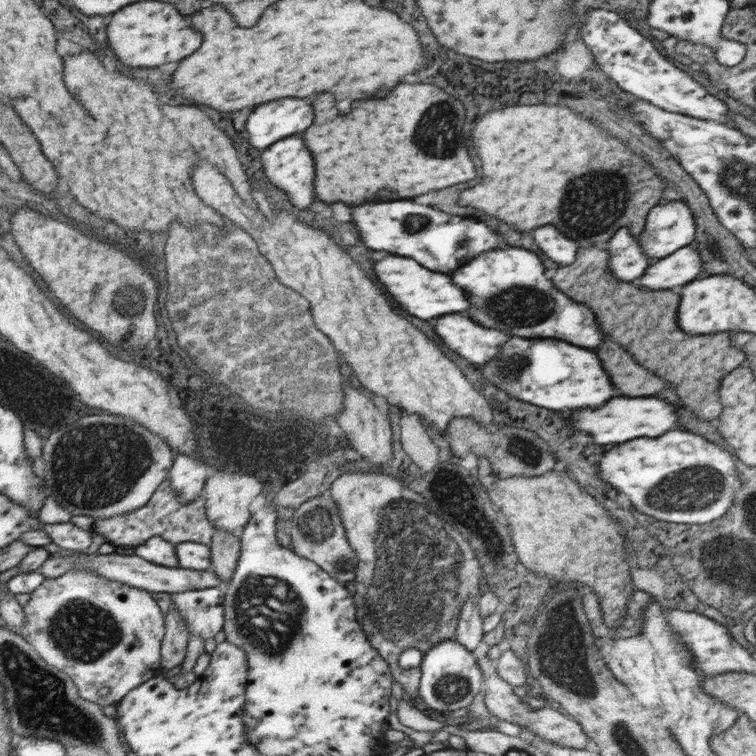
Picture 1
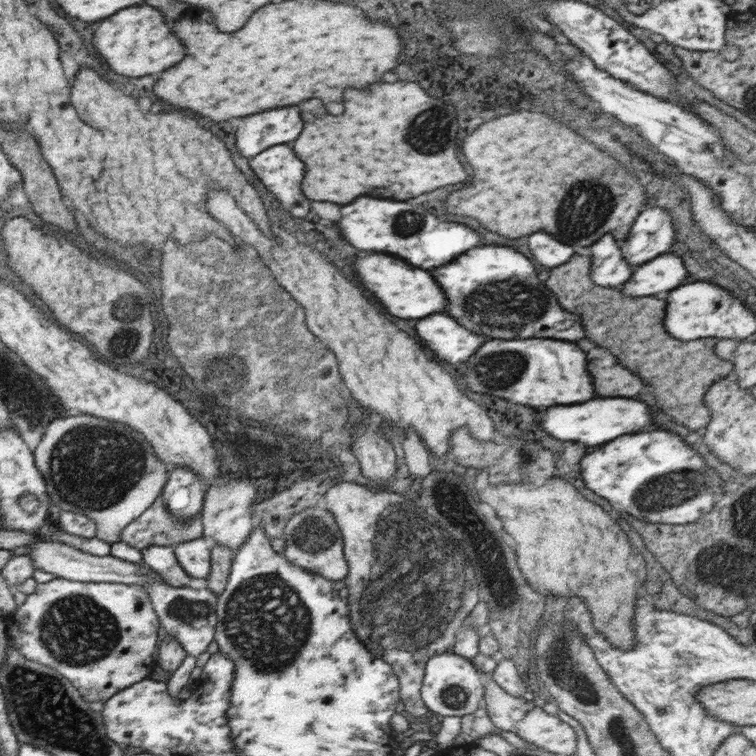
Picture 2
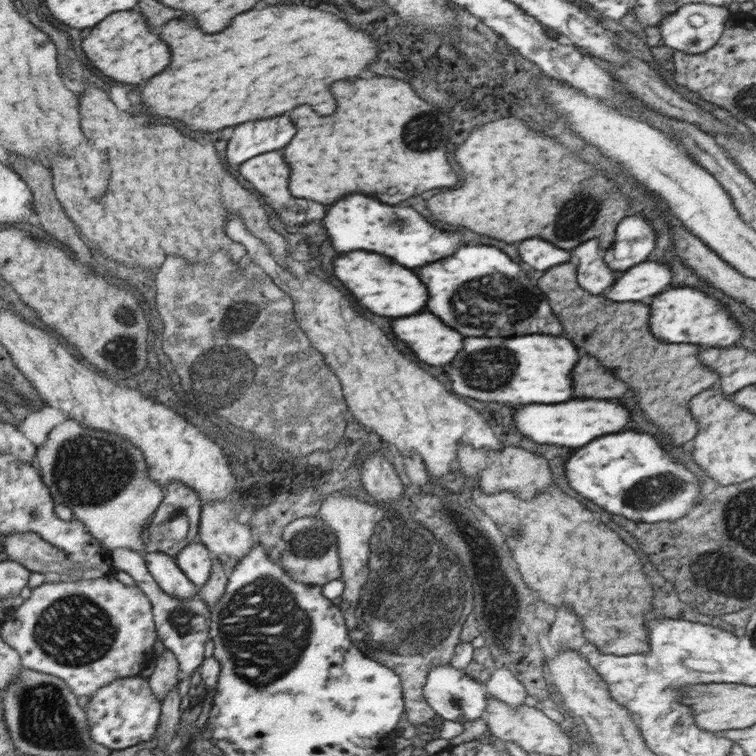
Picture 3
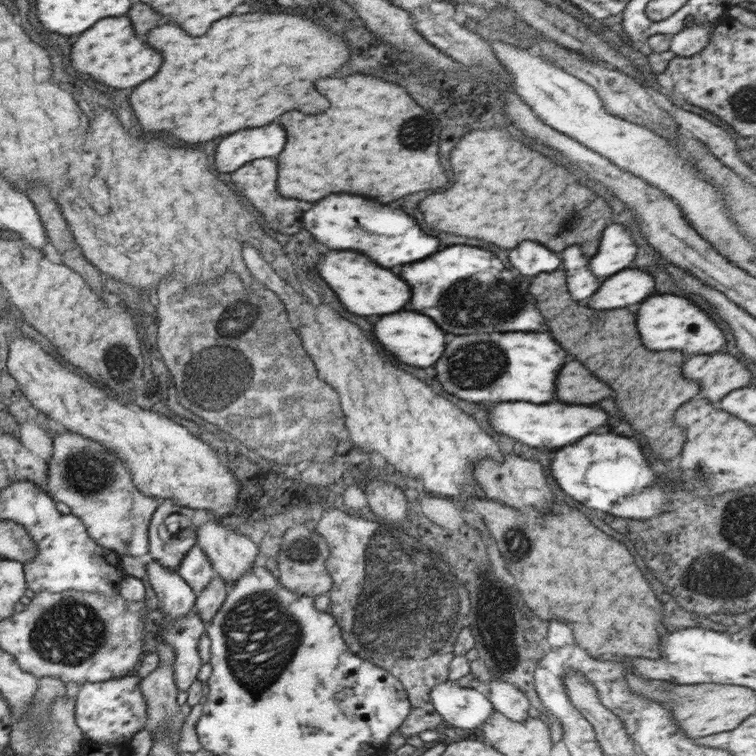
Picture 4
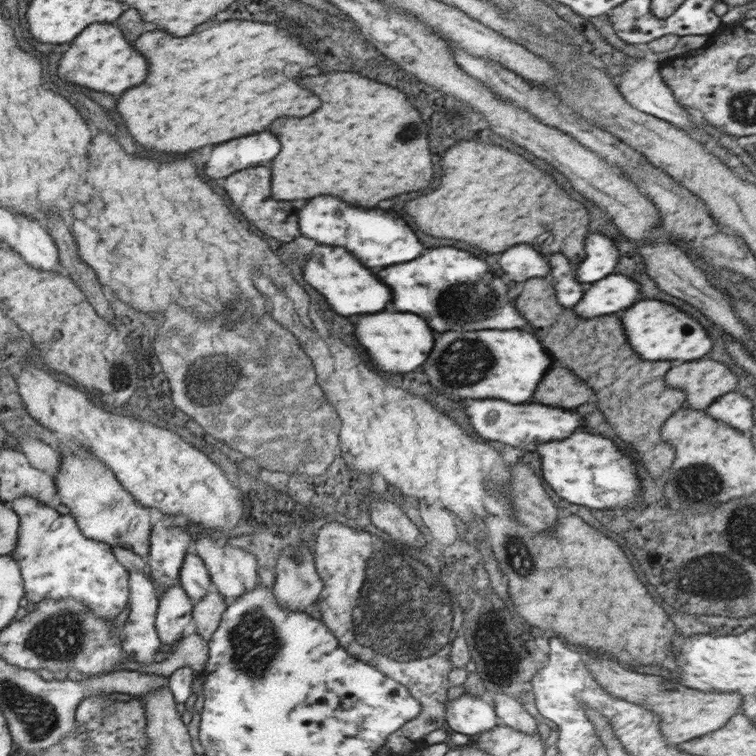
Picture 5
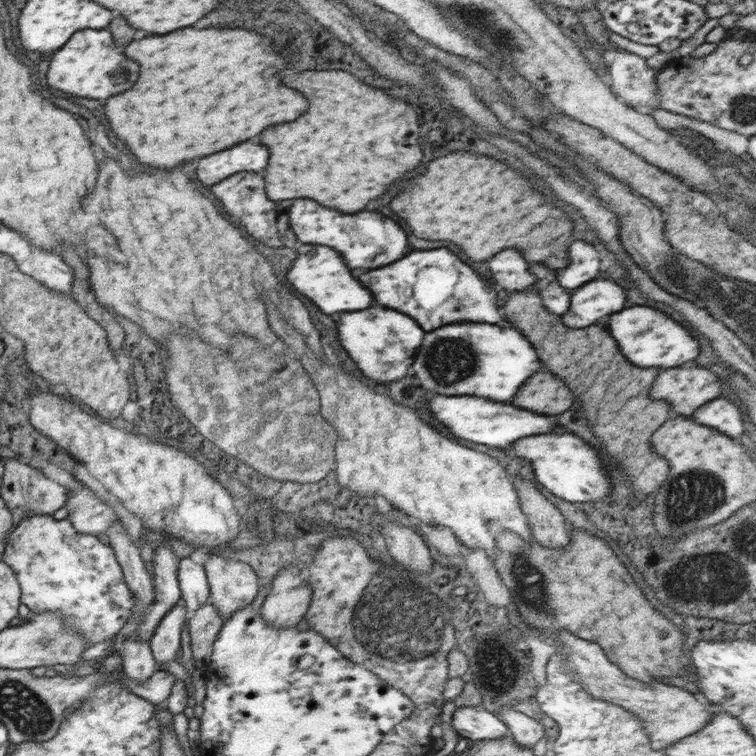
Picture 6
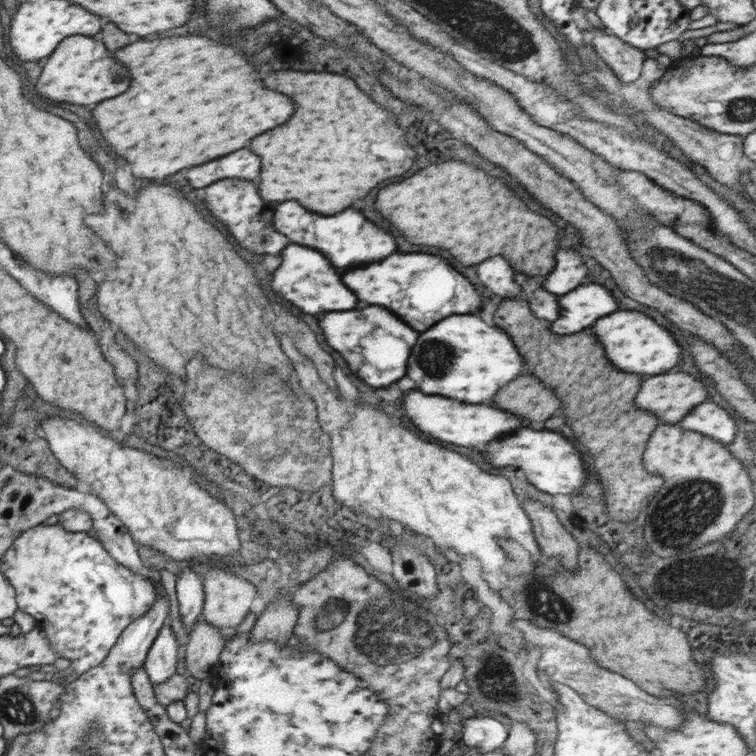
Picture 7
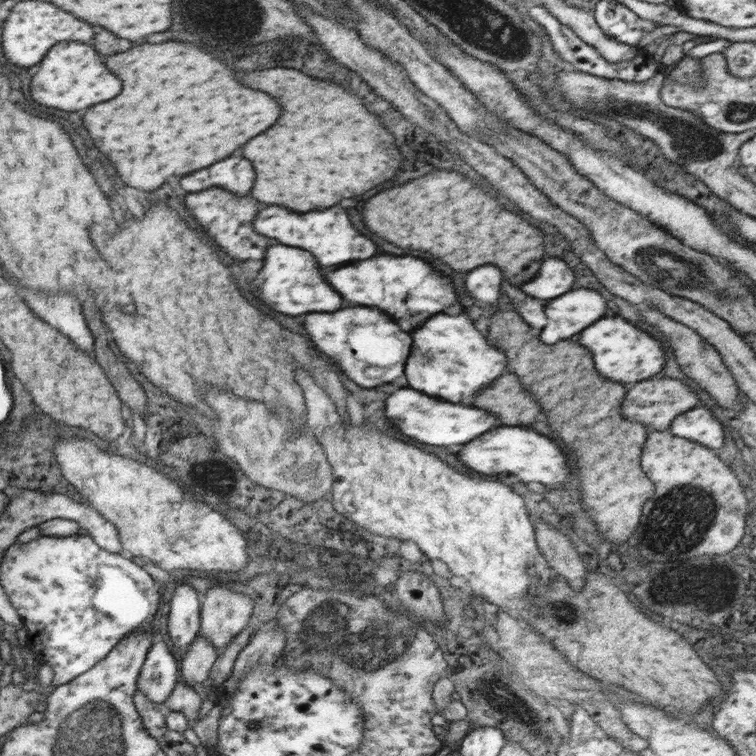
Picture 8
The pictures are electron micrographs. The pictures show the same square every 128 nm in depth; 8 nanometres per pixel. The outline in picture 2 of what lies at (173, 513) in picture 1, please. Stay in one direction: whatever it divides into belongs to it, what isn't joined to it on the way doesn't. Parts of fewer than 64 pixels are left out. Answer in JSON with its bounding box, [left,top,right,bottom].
[121,494,204,549]

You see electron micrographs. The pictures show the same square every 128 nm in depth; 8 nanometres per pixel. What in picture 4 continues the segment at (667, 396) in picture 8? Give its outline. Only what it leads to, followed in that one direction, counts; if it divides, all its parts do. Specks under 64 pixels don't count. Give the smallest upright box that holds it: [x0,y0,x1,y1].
[680,352,752,402]

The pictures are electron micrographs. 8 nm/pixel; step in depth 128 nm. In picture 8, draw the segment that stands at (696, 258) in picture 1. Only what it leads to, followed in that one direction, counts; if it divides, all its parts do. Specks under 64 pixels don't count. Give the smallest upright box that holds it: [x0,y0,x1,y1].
[535,289,606,344]

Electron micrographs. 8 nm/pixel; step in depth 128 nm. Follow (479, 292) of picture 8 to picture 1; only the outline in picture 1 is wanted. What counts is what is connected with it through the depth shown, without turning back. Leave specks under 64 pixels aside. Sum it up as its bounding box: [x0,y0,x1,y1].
[534,224,578,265]

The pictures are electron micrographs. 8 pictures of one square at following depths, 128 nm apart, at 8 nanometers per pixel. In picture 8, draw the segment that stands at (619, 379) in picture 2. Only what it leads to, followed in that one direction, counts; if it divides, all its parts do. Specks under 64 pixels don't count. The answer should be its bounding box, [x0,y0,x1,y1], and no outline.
[474,373,543,426]

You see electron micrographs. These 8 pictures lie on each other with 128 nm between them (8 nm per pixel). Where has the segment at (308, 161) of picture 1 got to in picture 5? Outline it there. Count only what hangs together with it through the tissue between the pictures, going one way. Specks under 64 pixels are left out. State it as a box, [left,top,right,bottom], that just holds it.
[224,166,300,243]

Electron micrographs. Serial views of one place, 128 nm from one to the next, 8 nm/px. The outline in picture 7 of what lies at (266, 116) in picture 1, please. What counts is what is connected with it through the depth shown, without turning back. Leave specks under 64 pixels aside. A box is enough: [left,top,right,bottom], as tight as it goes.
[186,148,260,188]

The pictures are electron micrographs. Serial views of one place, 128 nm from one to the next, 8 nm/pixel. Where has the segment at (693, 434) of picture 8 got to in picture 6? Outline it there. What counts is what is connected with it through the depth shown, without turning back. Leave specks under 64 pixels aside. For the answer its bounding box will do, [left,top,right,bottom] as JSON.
[692,398,744,439]

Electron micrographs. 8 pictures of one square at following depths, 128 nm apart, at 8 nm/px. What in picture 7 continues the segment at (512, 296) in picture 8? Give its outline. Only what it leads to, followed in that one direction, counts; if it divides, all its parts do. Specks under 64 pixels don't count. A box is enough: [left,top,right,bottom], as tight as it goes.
[514,272,560,324]

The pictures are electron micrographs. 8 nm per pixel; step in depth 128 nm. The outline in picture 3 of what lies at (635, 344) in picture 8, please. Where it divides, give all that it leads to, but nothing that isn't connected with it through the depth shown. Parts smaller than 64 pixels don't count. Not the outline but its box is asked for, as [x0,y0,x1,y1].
[650,287,744,348]

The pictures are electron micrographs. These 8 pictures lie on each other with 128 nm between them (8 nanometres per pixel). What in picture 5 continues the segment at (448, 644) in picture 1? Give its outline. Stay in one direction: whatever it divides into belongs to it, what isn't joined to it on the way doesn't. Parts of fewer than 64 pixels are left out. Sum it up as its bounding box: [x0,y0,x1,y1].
[445,693,500,740]

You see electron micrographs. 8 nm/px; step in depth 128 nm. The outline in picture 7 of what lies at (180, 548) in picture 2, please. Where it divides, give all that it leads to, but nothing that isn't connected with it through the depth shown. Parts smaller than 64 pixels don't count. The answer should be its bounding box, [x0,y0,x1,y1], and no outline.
[176,572,205,630]

